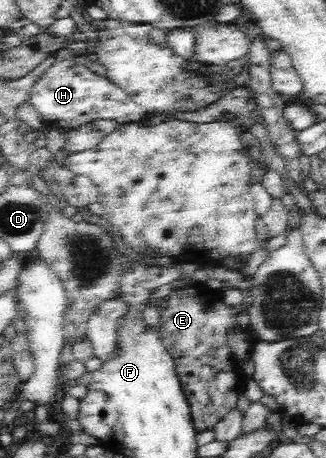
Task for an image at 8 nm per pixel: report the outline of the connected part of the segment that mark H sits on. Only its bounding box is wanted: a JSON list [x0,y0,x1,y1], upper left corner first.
[28,59,145,130]

